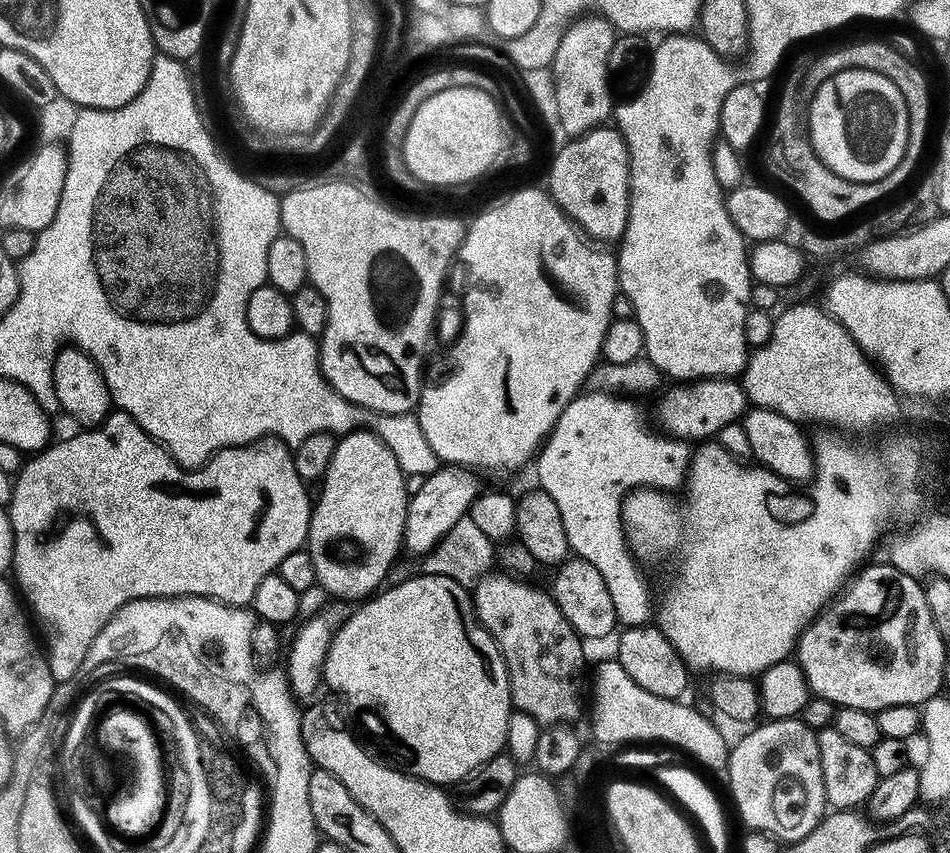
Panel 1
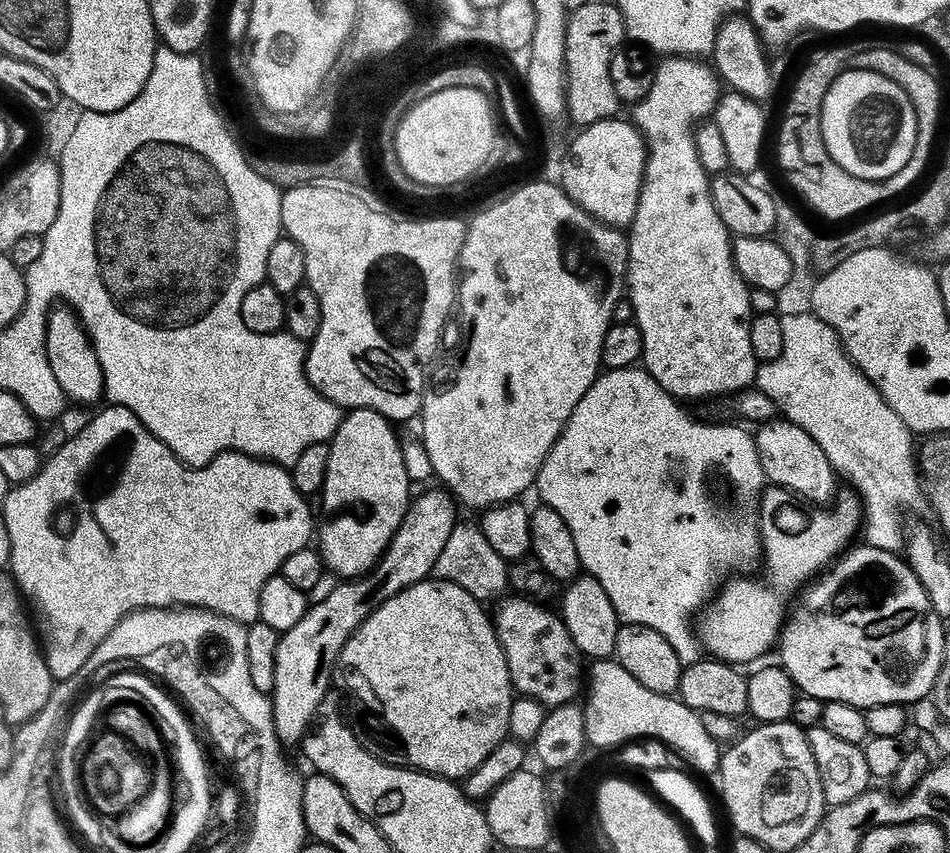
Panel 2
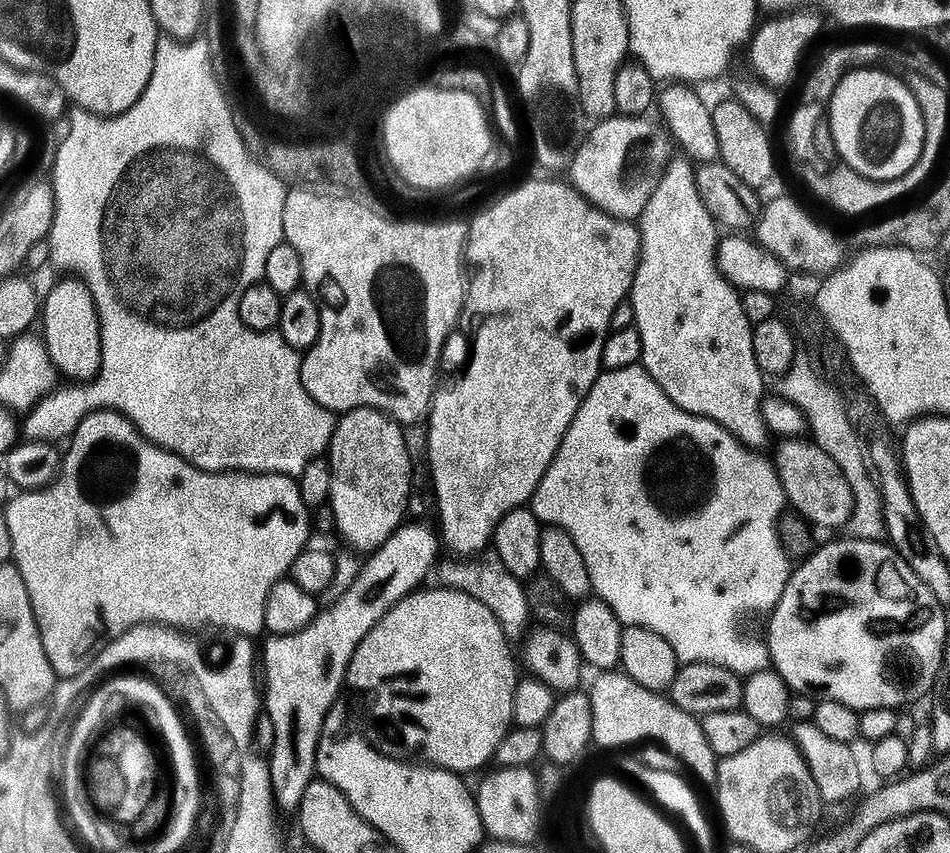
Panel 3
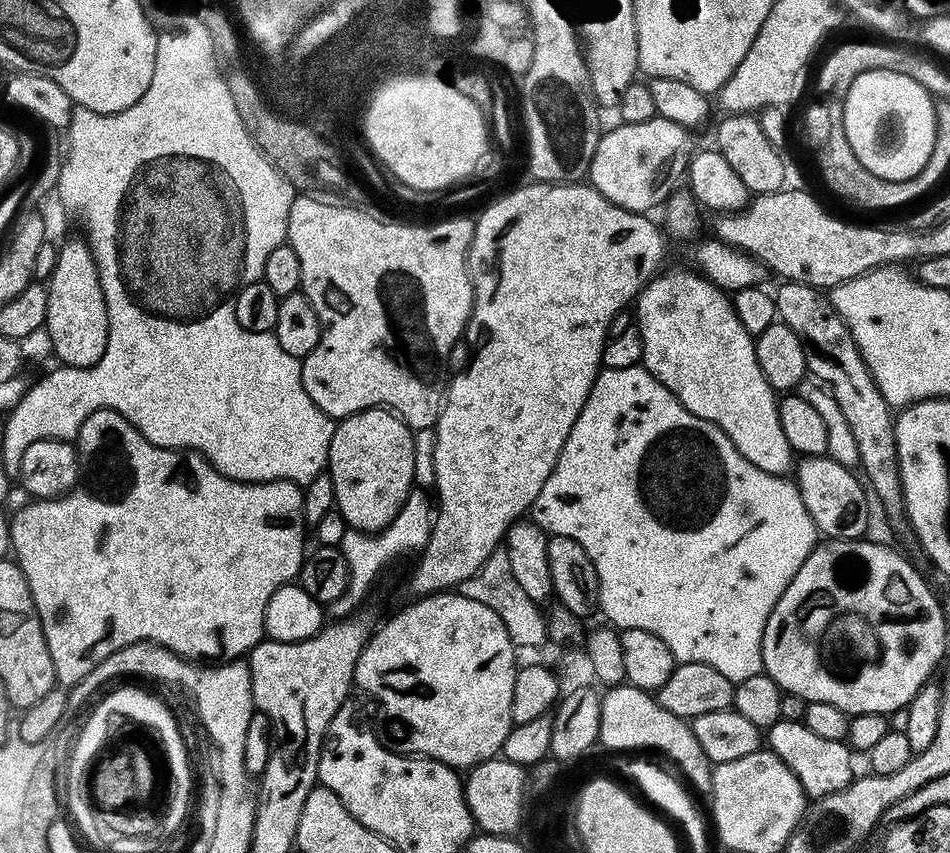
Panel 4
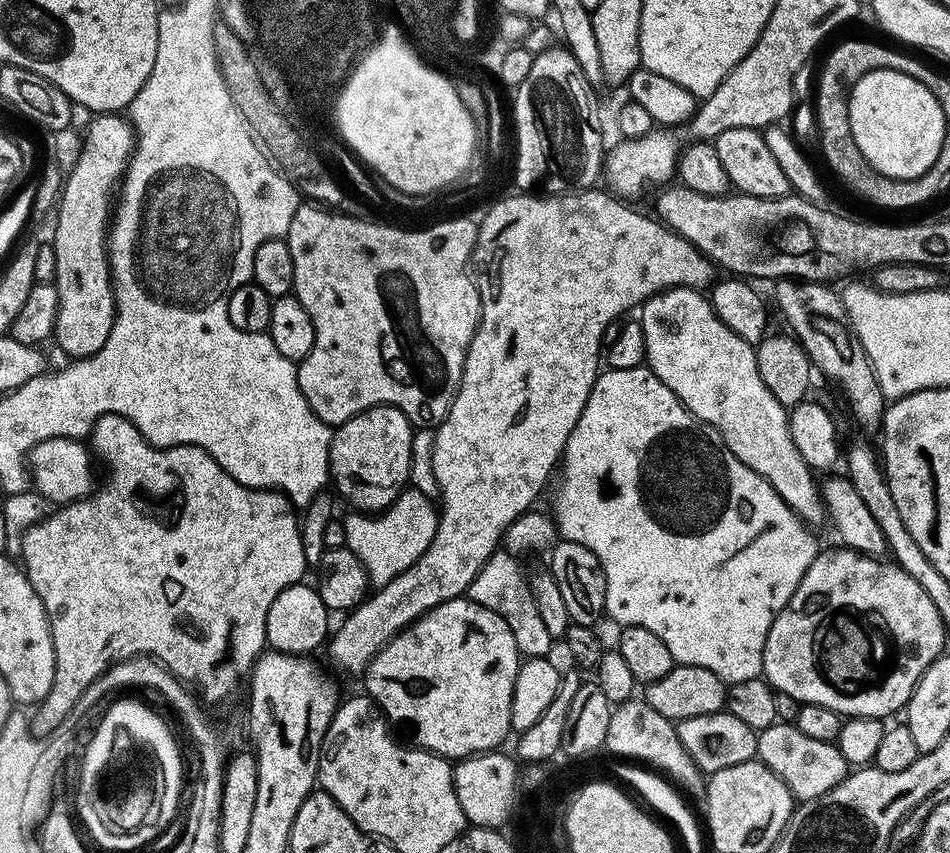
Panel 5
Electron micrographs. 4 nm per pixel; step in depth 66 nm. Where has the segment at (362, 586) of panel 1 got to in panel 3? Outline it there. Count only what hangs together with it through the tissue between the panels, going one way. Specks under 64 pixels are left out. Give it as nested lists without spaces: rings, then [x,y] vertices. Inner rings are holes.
[[[351,408],[336,421],[326,459],[332,471],[328,499],[334,512],[335,531],[352,547],[349,549],[360,554],[371,554],[400,527],[405,519],[404,511],[408,508],[408,495],[412,492],[414,460],[407,453],[403,427],[379,408]]]

